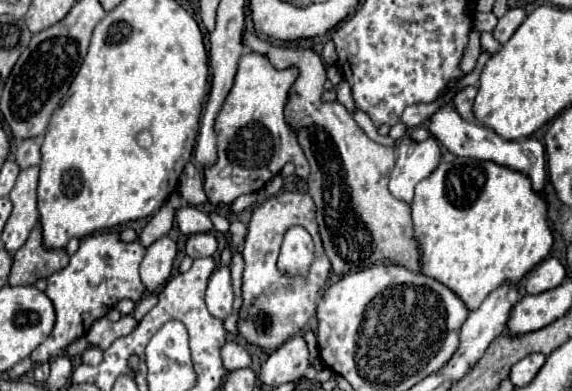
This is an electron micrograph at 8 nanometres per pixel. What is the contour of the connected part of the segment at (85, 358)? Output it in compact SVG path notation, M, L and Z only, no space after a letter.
M88 347L84 353L82 353L82 363L86 365L98 365L102 363L102 349L100 347Z

